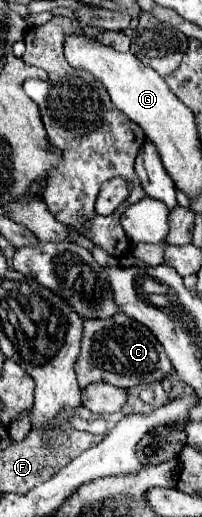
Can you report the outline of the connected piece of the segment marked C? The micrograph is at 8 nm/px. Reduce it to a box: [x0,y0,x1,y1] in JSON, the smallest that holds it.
[74,312,172,388]

